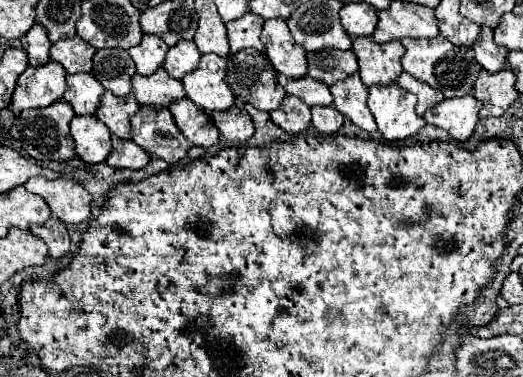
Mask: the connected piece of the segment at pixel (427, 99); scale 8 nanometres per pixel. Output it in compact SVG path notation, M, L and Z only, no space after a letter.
M402 72L402 74L396 78L396 82L398 82L400 88L412 92L412 94L418 98L418 102L416 102L416 112L418 112L420 116L424 116L424 112L426 112L428 108L432 108L434 104L438 104L438 102L444 100L444 94L440 94L440 90L430 88L428 84L412 78L412 76L406 74L406 72Z

